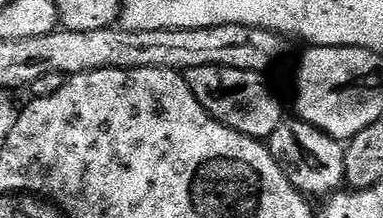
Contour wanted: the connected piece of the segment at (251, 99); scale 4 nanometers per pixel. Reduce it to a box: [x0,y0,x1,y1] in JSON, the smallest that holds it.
[184,67,284,139]

